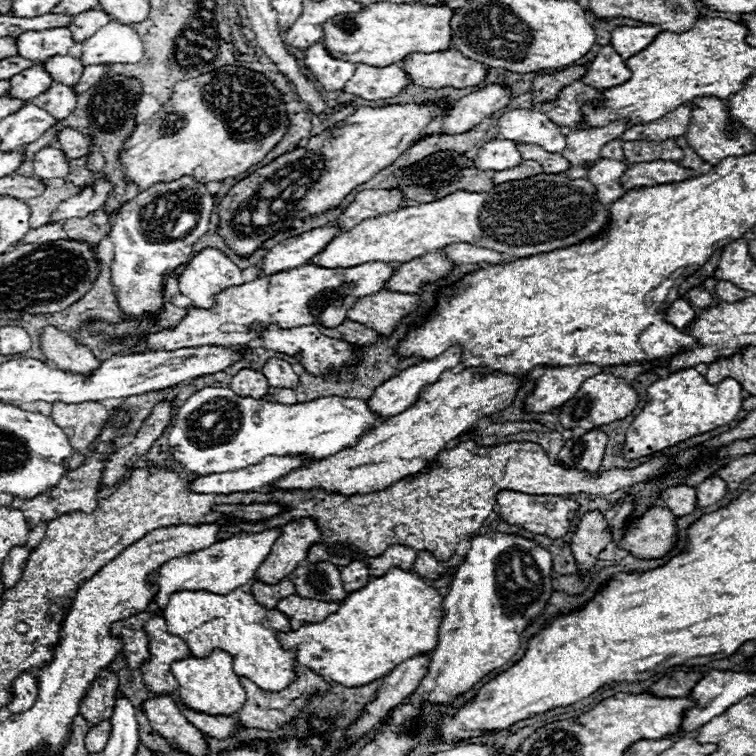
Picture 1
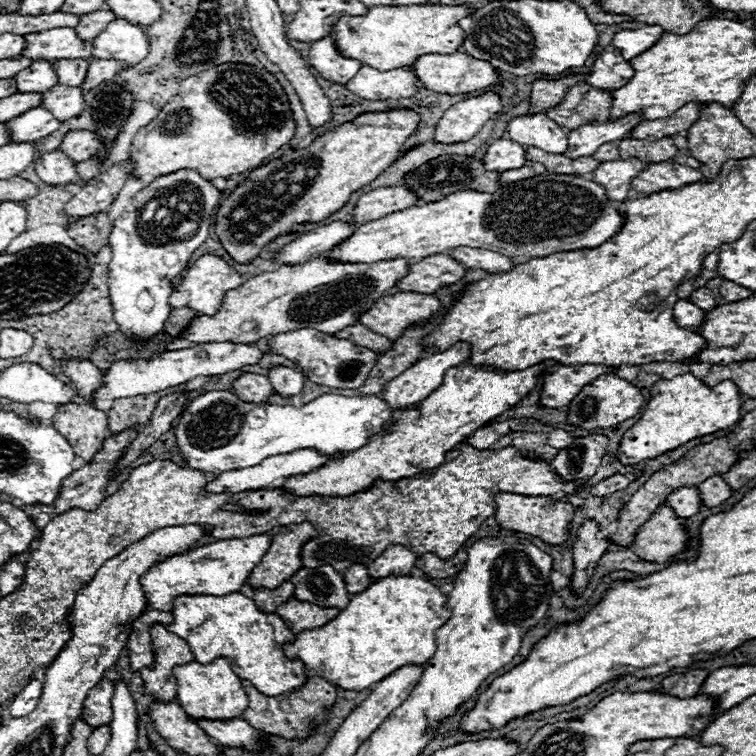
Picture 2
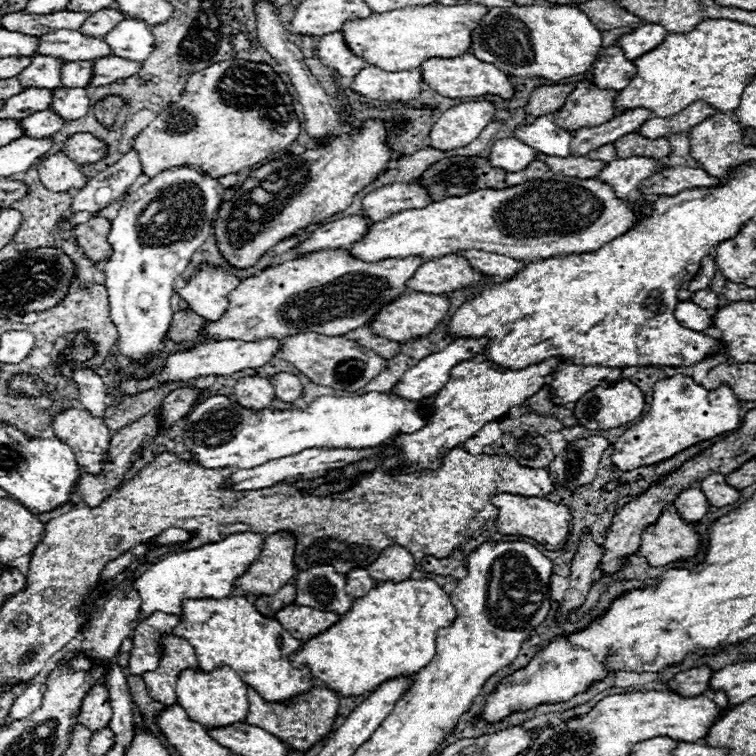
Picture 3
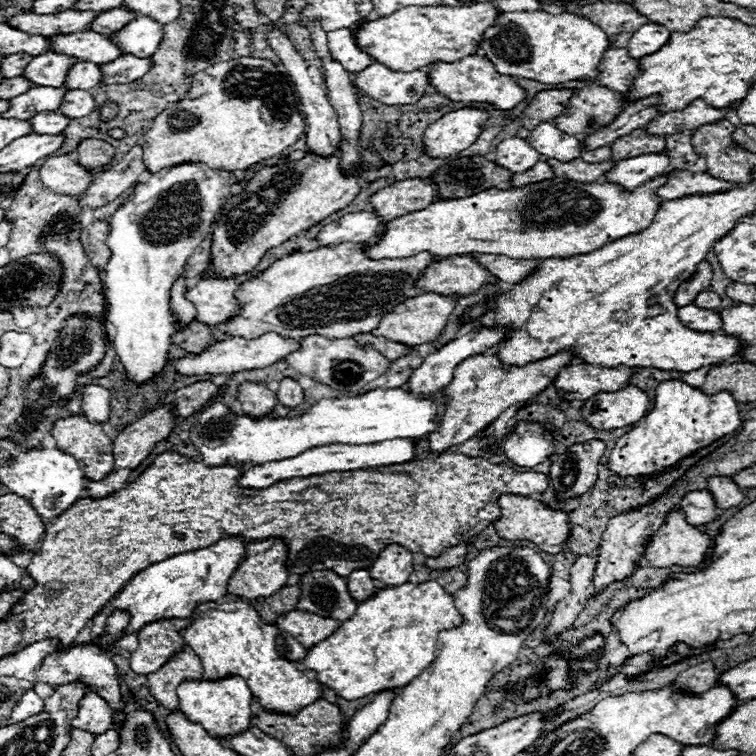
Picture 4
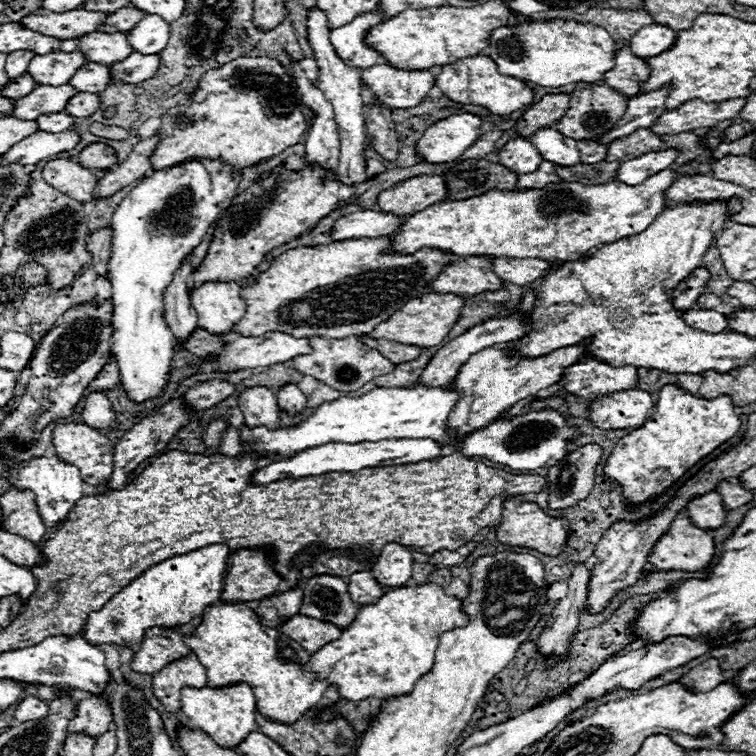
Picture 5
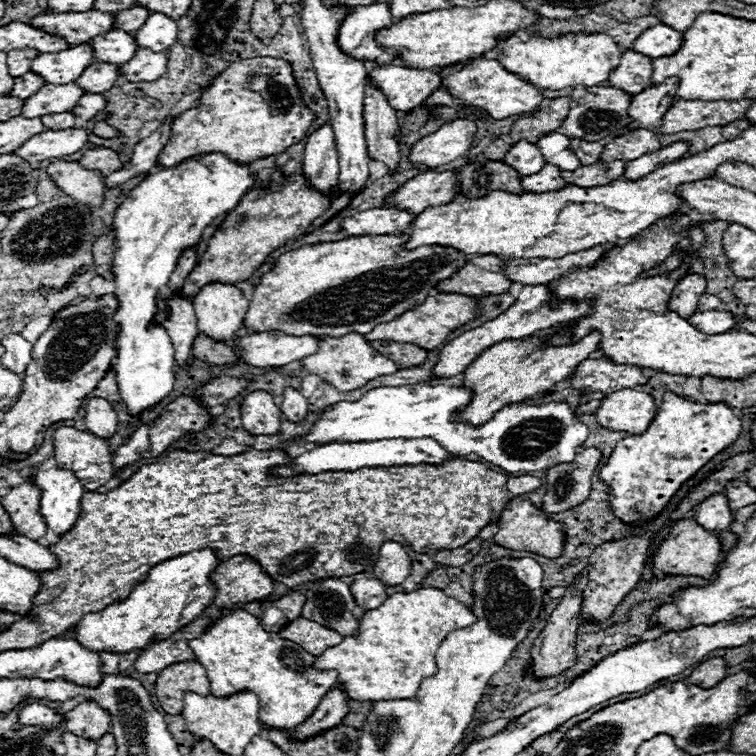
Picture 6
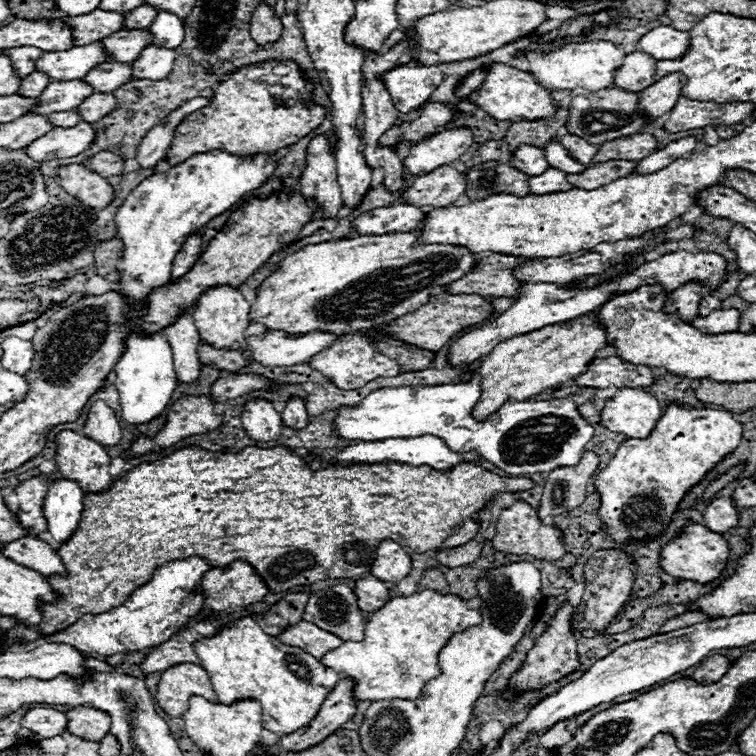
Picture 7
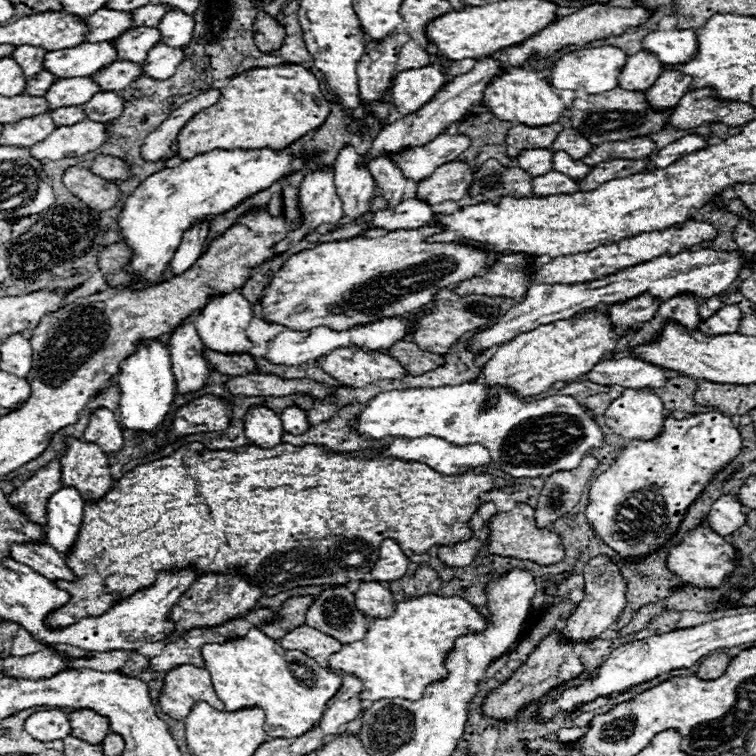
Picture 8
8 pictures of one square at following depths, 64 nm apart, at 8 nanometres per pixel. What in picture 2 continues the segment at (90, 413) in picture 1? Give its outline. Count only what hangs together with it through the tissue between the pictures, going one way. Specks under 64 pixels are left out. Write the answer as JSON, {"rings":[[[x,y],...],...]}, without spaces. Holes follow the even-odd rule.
{"rings":[[[64,404],[52,418],[54,428],[72,444],[76,456],[92,462],[106,440],[106,414],[90,404]]]}

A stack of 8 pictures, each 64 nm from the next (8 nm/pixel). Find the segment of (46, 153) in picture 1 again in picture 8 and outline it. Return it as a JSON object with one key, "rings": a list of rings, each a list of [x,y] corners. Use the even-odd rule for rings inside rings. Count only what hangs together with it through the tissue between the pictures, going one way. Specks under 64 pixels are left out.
{"rings":[[[80,166],[68,168],[64,174],[64,186],[96,212],[114,208],[122,196],[120,188],[114,182],[108,182],[98,174],[92,174],[88,168]]]}

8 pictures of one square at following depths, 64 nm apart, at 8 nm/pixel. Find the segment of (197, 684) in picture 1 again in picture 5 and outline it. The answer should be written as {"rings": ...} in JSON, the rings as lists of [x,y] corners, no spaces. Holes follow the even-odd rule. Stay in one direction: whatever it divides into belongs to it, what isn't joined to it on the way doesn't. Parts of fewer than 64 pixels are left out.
{"rings":[[[236,684],[228,688],[184,688],[182,694],[182,714],[186,720],[186,726],[192,730],[206,732],[216,744],[228,750],[236,750],[250,732],[258,730],[254,716],[256,716],[256,696],[248,684]]]}

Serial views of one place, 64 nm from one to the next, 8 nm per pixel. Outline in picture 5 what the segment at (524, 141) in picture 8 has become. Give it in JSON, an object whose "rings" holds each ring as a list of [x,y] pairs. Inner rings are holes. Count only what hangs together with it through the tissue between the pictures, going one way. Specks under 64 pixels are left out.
{"rings":[[[548,94],[540,102],[536,102],[532,108],[526,110],[526,114],[516,122],[516,132],[524,138],[530,138],[540,128],[552,128],[560,116],[568,110],[570,96],[568,94]]]}

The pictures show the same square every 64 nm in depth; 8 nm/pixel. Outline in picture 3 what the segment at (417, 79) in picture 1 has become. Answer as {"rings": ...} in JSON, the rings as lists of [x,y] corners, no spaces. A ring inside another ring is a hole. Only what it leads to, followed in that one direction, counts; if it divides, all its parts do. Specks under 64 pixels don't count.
{"rings":[[[464,54],[458,58],[428,58],[422,64],[424,82],[446,98],[488,98],[500,96],[504,102],[510,102],[516,94],[508,76],[496,70],[492,64],[478,60],[474,54]]]}

